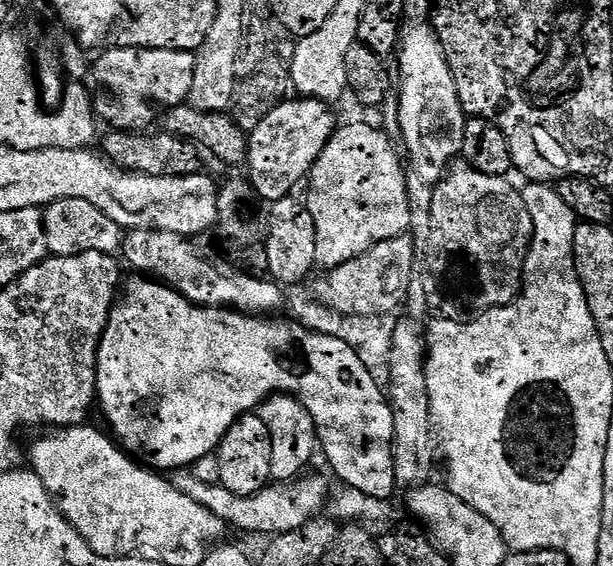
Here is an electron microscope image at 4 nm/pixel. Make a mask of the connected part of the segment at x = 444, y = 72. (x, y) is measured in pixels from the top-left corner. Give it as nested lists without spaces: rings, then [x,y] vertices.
[[[422,21],[411,25],[408,31],[406,29],[398,57],[399,77],[403,81],[403,85],[397,89],[399,127],[403,130],[403,139],[408,149],[420,155],[429,166],[439,167],[447,162],[450,164],[462,152],[469,116],[463,110],[455,73],[447,63],[447,53],[434,26]]]

